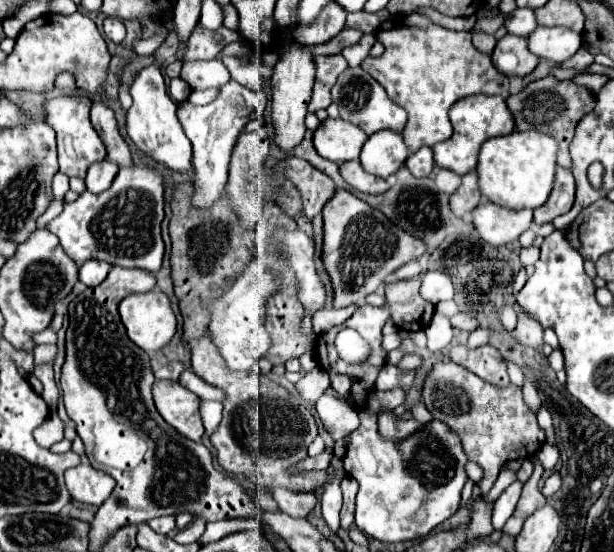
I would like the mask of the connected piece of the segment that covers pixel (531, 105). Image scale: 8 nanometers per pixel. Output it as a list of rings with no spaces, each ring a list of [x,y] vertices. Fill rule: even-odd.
[[[553,76],[535,80],[531,84],[527,84],[521,92],[513,94],[507,98],[507,106],[515,118],[515,126],[517,130],[531,130],[537,128],[541,132],[549,132],[557,142],[559,142],[559,156],[557,156],[557,164],[571,170],[573,162],[571,162],[571,154],[569,154],[569,144],[573,140],[577,122],[581,122],[583,116],[587,116],[589,112],[593,112],[595,108],[595,94],[585,88],[575,84],[573,80],[565,80],[559,82]]]

